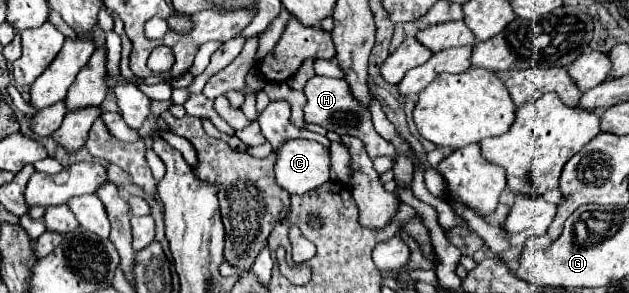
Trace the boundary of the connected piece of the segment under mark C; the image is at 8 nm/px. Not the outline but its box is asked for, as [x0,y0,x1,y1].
[274,138,330,194]

